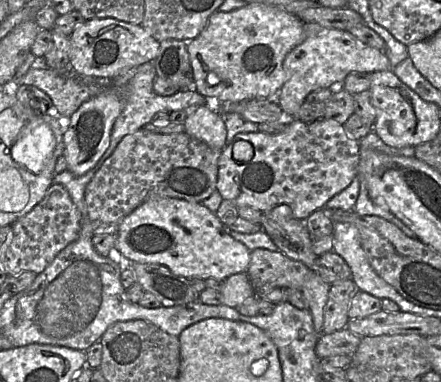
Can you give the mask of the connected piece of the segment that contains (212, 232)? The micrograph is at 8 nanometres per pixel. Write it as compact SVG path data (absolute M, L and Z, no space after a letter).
M158 197L151 198L127 215L119 224L115 248L131 263L155 263L168 267L173 273L188 279L225 280L229 276L246 272L251 251L243 243L234 239L215 212L202 203L184 199Z

